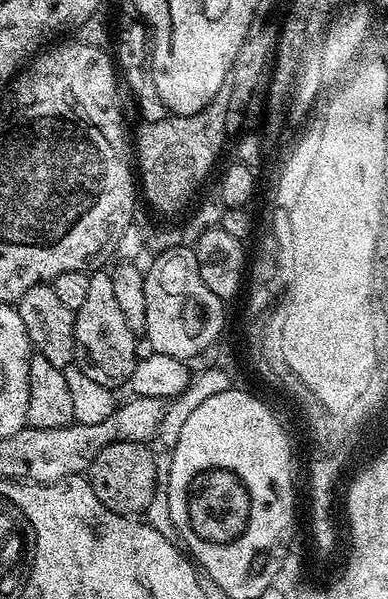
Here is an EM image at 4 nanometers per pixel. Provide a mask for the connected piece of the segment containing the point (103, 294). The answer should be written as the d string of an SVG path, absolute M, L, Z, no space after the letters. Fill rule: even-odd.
M96 270L88 281L88 294L84 305L74 312L74 363L96 385L111 389L129 384L134 364L140 358L140 350L134 344L136 333L124 321L116 293L112 289L112 277L109 270Z

